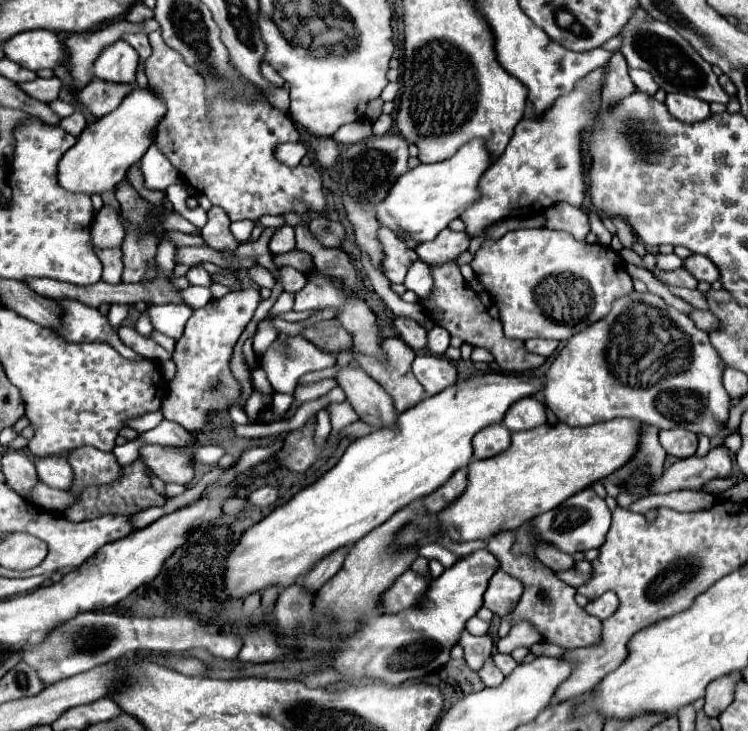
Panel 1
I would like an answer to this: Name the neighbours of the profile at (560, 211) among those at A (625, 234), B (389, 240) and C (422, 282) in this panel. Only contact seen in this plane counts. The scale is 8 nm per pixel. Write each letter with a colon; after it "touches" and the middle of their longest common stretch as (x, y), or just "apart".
A: apart
B: apart
C: apart

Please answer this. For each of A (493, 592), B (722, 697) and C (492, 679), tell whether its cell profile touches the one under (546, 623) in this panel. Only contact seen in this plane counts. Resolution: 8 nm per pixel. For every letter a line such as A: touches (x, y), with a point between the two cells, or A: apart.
A: touches (517, 580)
B: apart
C: apart

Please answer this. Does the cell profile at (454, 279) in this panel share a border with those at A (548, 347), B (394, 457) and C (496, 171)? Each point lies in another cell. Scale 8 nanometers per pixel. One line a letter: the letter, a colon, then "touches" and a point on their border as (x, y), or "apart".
A: touches (533, 352)
B: touches (513, 373)
C: apart

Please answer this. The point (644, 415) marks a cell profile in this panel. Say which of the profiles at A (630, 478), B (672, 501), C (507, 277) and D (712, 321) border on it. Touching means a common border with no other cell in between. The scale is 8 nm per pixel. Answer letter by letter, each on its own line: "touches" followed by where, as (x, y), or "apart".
A: touches (652, 425)
B: apart
C: touches (603, 317)
D: touches (696, 326)

